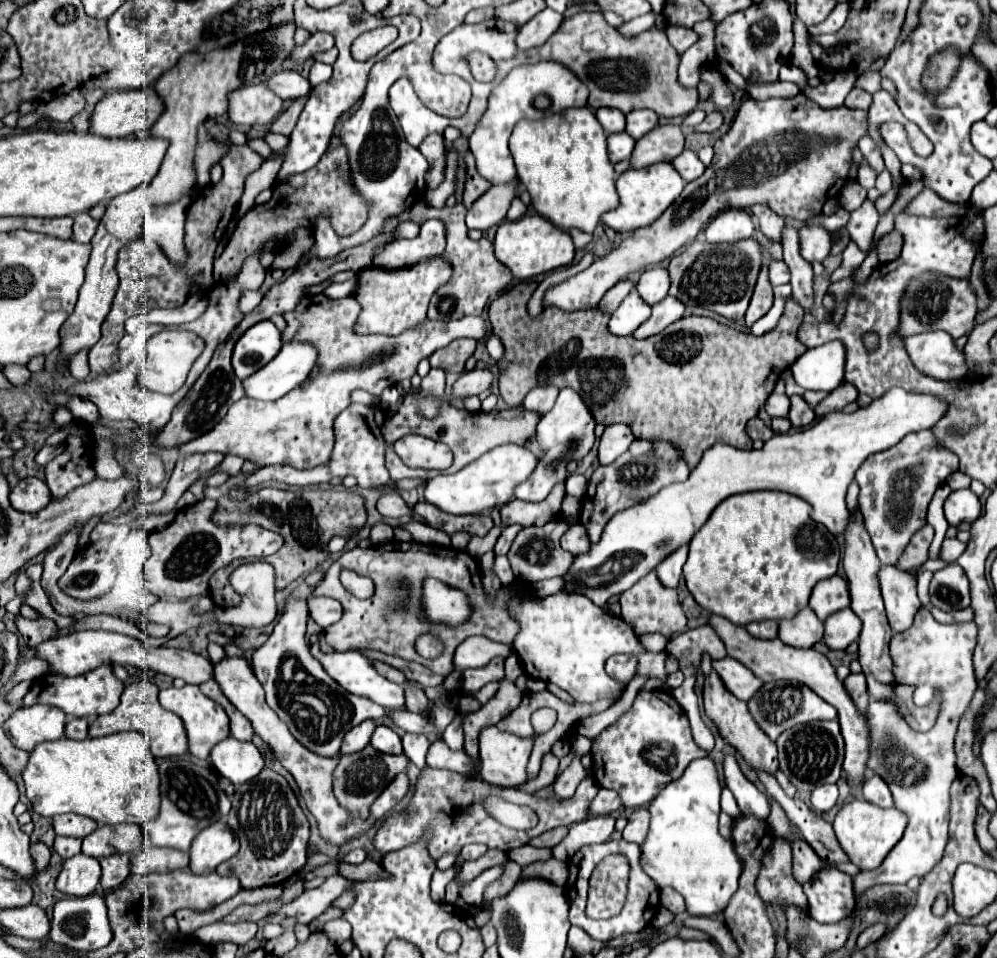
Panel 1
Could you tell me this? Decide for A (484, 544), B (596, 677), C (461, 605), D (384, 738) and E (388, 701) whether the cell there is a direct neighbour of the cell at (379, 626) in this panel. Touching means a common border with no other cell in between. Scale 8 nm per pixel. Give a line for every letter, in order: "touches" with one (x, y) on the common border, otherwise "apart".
A: touches (470, 554)
B: touches (510, 616)
C: touches (449, 587)
D: apart
E: touches (345, 650)

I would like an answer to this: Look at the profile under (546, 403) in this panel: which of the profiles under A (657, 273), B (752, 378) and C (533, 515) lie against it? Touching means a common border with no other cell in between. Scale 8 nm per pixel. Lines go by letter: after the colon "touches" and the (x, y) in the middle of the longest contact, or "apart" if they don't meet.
A: apart
B: touches (536, 387)
C: apart

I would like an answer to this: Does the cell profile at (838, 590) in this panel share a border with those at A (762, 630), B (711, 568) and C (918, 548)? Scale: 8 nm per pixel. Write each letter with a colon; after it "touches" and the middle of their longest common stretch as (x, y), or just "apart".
A: apart
B: touches (815, 584)
C: apart

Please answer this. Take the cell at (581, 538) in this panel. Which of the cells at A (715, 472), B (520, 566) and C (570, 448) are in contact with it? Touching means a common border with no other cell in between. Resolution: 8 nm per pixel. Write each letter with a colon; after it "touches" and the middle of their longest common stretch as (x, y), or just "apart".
A: touches (584, 553)
B: touches (560, 543)
C: apart

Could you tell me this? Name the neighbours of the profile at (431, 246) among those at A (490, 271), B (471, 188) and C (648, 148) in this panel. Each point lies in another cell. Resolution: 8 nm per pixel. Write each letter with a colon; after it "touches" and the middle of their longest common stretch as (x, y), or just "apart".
A: touches (444, 230)
B: apart
C: apart

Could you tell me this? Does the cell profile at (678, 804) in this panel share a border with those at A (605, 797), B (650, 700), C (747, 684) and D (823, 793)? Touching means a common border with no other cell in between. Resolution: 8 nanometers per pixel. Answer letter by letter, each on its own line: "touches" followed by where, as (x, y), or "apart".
A: apart
B: touches (677, 778)
C: apart
D: apart

